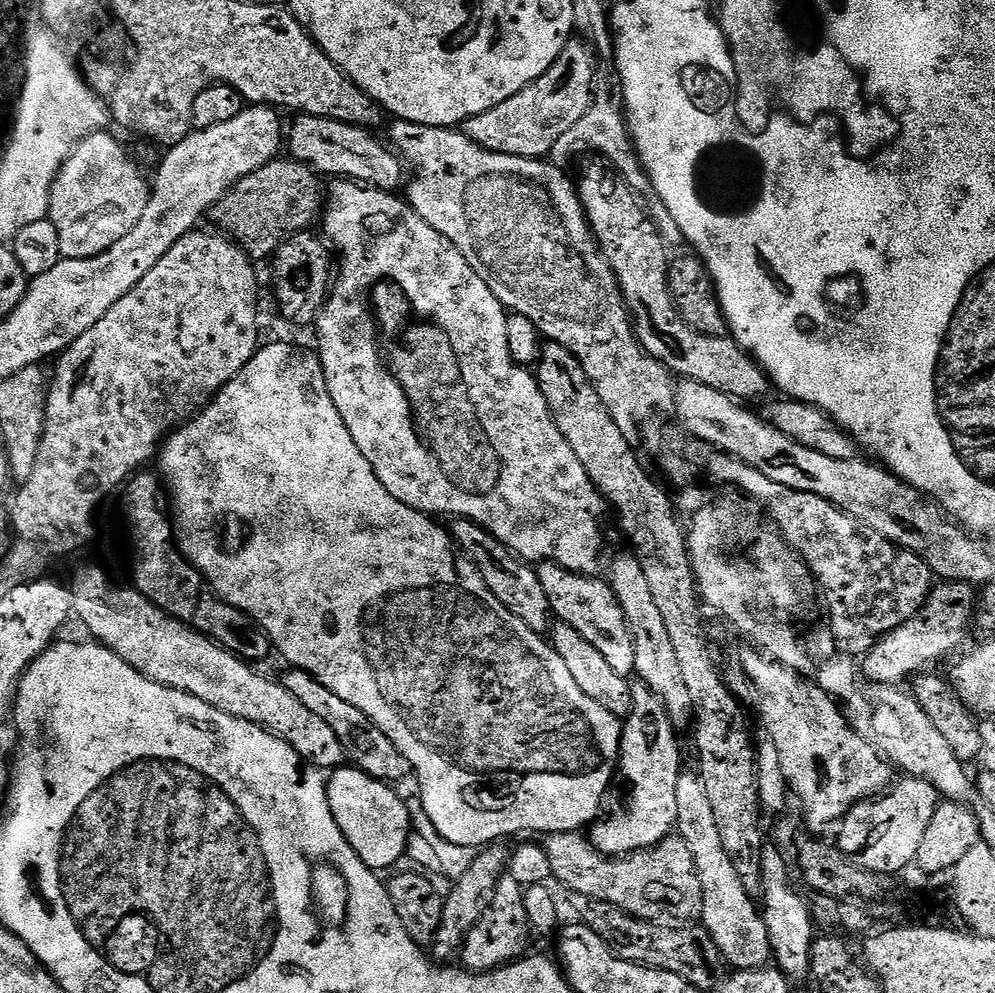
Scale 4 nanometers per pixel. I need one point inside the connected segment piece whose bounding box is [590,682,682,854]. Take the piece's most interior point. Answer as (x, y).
(650, 751)

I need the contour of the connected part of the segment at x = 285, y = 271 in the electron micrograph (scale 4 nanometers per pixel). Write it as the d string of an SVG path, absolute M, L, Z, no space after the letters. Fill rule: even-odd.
M311 231L299 232L291 236L274 253L274 268L283 279L278 288L280 310L285 318L296 326L315 325L329 298L334 280L333 253L331 256L329 245L320 236L319 239L313 234Z

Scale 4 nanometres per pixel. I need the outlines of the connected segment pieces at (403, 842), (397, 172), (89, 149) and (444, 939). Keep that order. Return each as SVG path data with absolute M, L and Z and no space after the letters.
M340 766L327 781L328 801L336 816L344 837L362 858L362 862L373 870L388 868L399 862L408 852L408 837L412 820L404 800L395 792L391 783L376 780L369 772L355 766Z
M300 114L295 119L286 136L286 152L291 159L301 160L303 164L319 170L325 177L328 175L331 178L356 181L360 185L368 185L369 188L378 188L384 192L395 193L398 189L396 187L405 183L405 161L401 153L387 143L384 145L378 137L371 136L367 127L331 120L325 116Z
M111 131L94 132L72 151L70 158L64 163L63 175L73 176L76 181L72 188L63 188L60 182L52 186L52 207L50 219L59 226L61 250L67 259L81 260L84 256L100 256L110 246L122 239L142 218L142 210L146 210L146 202L150 195L150 184L140 173L140 168L128 157L128 152L111 136Z
M492 842L487 845L468 864L468 869L456 880L456 885L452 888L452 893L444 896L444 909L442 910L442 920L436 927L434 941L436 940L437 957L452 956L461 951L464 947L464 940L470 934L474 922L482 915L488 903L488 897L496 889L497 882L510 864L509 849L504 849L500 842Z

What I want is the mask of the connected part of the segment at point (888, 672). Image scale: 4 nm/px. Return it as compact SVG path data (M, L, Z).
M949 581L937 585L932 592L929 593L927 603L920 608L918 614L914 618L908 619L900 627L896 627L892 632L881 637L871 648L873 648L868 656L862 660L862 672L867 681L873 683L889 683L900 684L904 682L904 678L909 679L912 675L919 673L927 667L926 664L932 661L936 655L952 648L955 644L960 643L968 628L968 624L973 621L976 607L978 604L978 594L975 587L967 584L965 581Z

